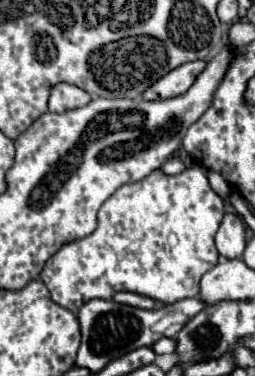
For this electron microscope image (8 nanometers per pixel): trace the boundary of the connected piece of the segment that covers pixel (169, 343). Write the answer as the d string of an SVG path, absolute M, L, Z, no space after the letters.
M161 338L161 340L157 340L155 344L153 344L153 350L157 352L157 354L171 354L173 350L175 350L175 346L177 346L177 340L175 338Z

